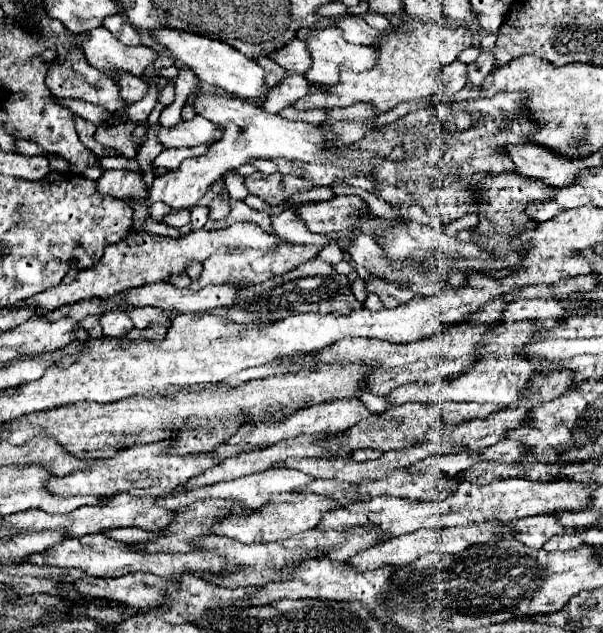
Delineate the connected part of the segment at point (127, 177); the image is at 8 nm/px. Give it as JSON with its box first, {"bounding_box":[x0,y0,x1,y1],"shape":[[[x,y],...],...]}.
{"bounding_box":[96,169,148,201],"shape":[[[124,169],[106,171],[96,181],[96,189],[100,195],[110,195],[122,201],[148,197],[148,189],[142,183],[142,175],[134,171],[124,171]]]}

